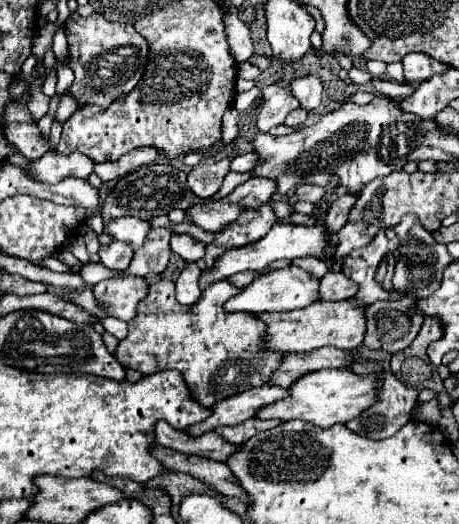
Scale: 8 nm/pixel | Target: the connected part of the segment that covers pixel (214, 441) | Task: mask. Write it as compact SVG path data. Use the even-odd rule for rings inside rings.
M163 420L157 422L155 436L157 436L155 442L161 444L161 446L173 448L173 450L183 452L183 454L197 454L197 456L203 456L203 458L213 458L217 462L227 462L229 456L239 452L239 446L225 442L215 432L207 432L203 436L191 436L187 432L175 430L173 426L169 426Z

